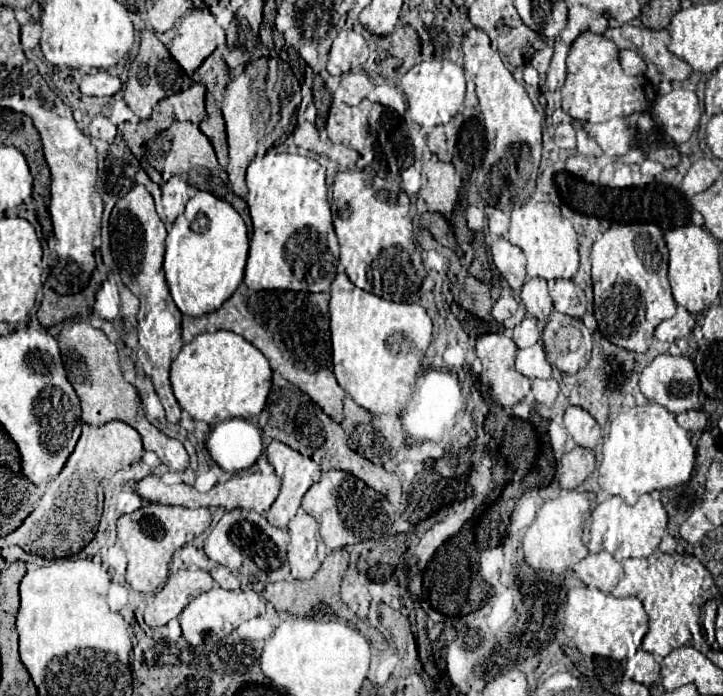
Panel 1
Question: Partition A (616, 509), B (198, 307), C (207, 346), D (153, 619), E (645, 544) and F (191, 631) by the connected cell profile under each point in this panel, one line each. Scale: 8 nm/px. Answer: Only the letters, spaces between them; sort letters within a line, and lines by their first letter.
A E
B
C
D
F

